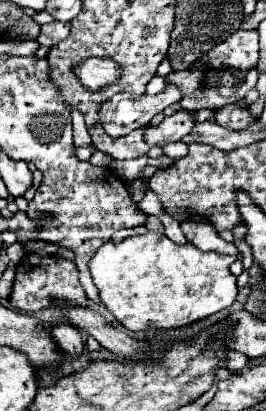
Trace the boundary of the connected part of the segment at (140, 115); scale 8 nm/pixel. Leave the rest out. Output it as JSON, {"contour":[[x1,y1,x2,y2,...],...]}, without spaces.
{"contour":[[167,83,163,93,143,95,141,99,129,99,129,93,117,93,101,103,99,121,109,135,121,137,141,125,147,125,153,119,153,115,161,113,171,103,179,103,181,97,181,89,173,83]]}

